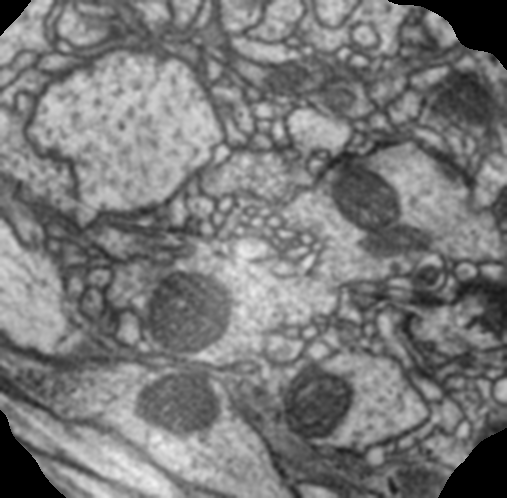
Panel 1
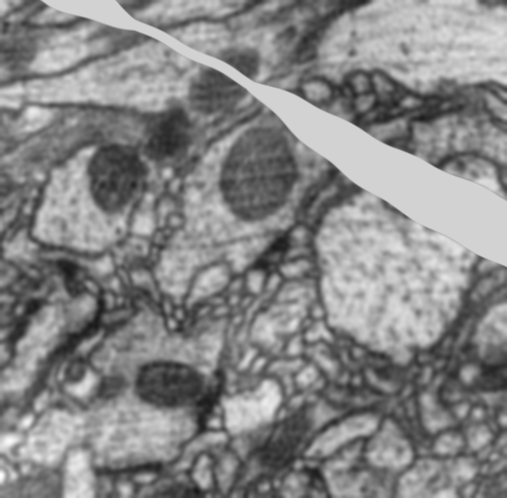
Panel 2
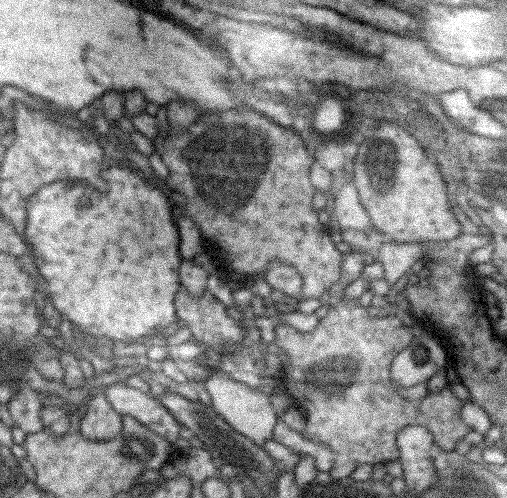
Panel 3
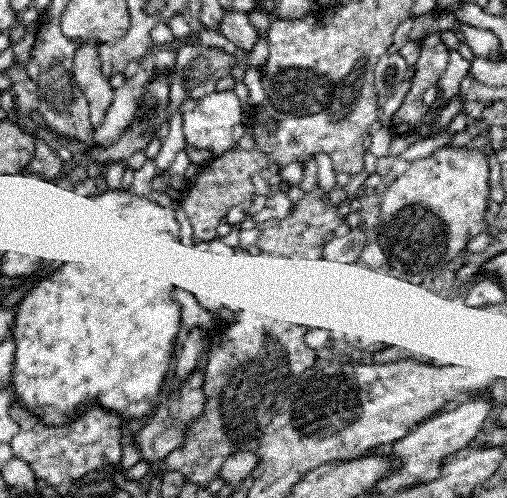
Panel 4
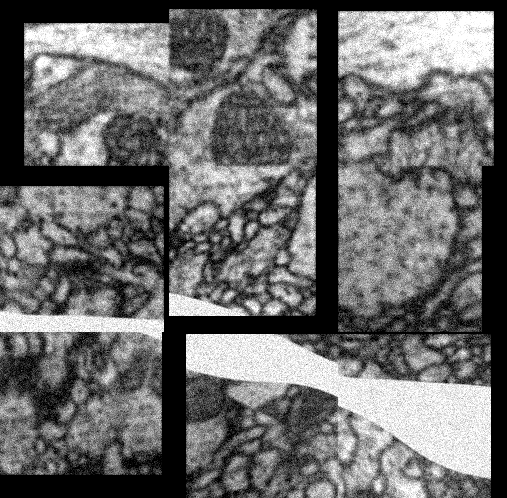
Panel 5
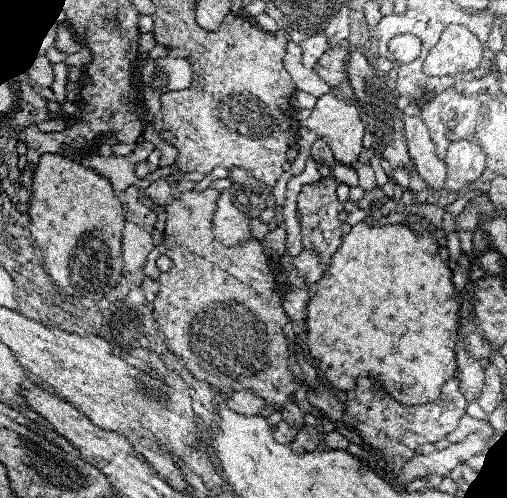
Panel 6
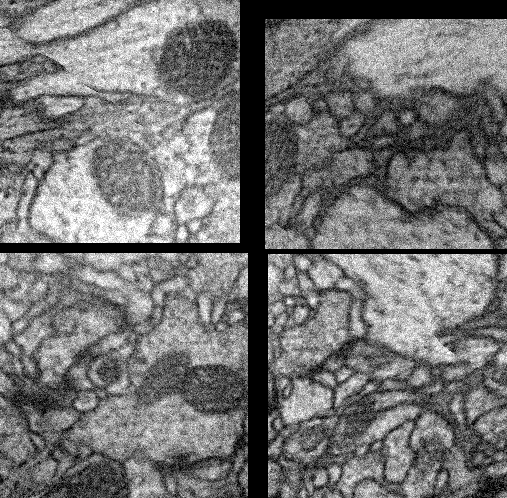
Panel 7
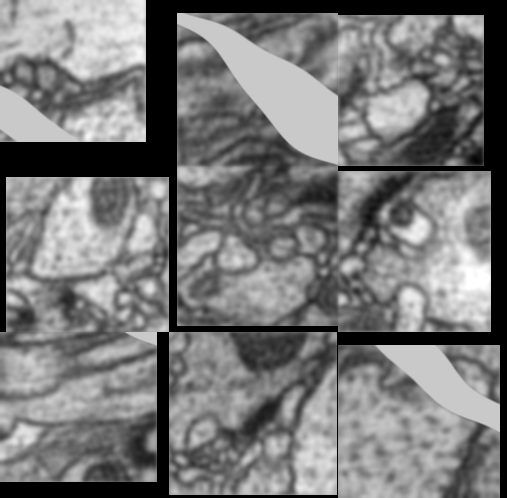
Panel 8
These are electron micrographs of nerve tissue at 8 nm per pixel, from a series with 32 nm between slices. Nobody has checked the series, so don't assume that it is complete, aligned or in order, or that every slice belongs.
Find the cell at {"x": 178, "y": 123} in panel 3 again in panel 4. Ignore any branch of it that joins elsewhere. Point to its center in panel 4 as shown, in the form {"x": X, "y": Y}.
{"x": 238, "y": 467}

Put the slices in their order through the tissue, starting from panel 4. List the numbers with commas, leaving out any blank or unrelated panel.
4, 7, 1, 5, 2, 6, 8, 3

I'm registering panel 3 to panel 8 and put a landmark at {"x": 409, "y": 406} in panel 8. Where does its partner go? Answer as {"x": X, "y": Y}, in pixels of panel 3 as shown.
{"x": 84, "y": 212}

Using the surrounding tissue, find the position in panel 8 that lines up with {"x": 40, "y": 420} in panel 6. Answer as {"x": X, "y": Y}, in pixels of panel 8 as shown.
{"x": 113, "y": 334}

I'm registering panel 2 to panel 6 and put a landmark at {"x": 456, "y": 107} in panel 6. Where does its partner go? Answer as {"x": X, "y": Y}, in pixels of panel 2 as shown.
{"x": 350, "y": 487}

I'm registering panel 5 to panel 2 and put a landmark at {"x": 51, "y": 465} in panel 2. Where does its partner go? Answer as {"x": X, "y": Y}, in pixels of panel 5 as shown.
{"x": 94, "y": 455}

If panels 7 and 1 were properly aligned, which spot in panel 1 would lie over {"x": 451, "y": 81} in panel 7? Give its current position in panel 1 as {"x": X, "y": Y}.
{"x": 10, "y": 240}

